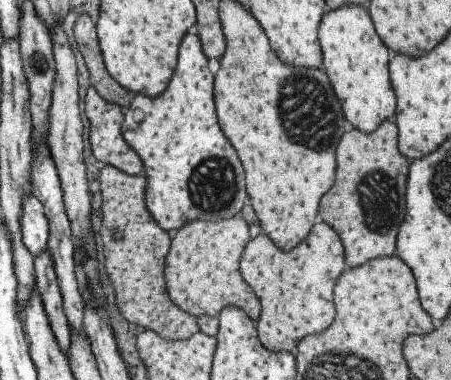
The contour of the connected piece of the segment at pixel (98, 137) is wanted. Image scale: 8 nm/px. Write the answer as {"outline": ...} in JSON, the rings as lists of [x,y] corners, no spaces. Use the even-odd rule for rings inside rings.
{"outline":[[[88,87],[83,98],[85,116],[89,121],[87,134],[93,156],[104,165],[114,166],[117,170],[128,175],[143,175],[142,162],[138,154],[123,140],[122,120],[123,108],[115,103],[108,103],[97,94],[93,87]]]}

